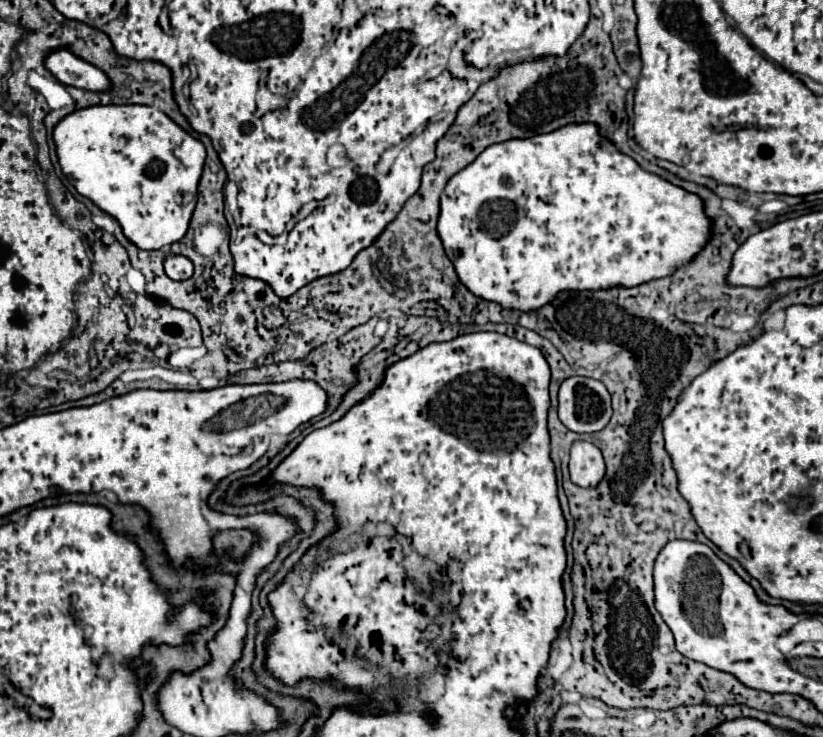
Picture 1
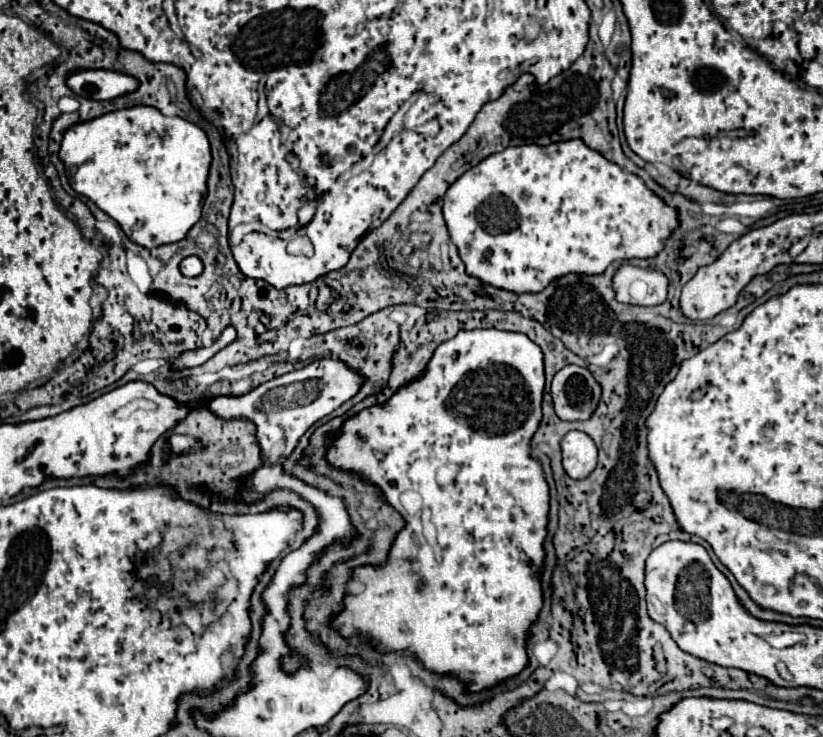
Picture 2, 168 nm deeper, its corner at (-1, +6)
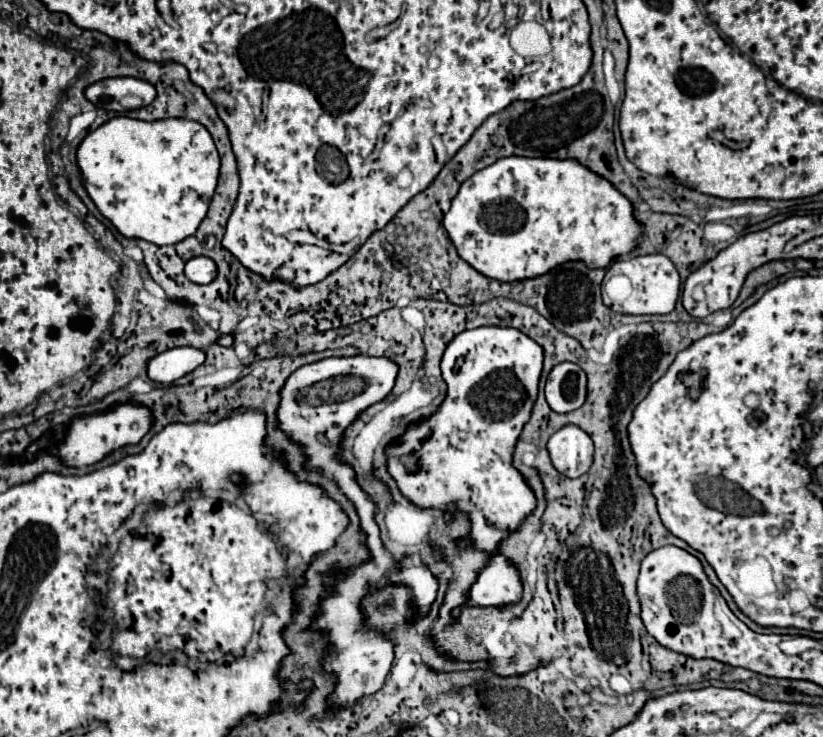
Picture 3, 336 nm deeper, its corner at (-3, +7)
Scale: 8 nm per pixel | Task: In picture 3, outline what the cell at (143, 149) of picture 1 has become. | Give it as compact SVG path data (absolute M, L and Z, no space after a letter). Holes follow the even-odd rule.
M116 116L94 132L88 132L78 146L76 162L86 192L94 200L96 208L116 226L116 230L126 238L140 238L158 246L176 244L196 232L206 216L220 168L220 156L210 132L202 124L186 118L146 122Z

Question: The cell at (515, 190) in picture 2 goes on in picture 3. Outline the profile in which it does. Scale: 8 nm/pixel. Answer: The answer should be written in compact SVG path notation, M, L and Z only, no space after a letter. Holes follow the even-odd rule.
M506 156L472 174L452 198L452 206L444 216L444 228L462 260L476 272L500 282L530 280L568 260L584 260L588 268L606 268L614 258L634 250L636 236L640 236L632 202L614 184L608 184L604 176L584 168L578 160L526 156Z

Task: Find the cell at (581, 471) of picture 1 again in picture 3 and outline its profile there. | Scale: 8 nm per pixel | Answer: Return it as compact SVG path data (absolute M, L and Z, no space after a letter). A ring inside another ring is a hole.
M568 424L552 434L548 440L548 452L558 472L568 478L578 478L592 466L594 444L582 428Z

